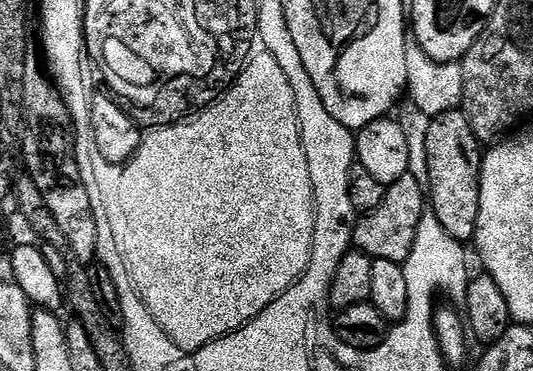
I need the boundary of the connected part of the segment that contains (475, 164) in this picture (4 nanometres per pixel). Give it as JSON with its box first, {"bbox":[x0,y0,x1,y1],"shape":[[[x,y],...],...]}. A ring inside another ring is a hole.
{"bbox":[425,110,485,242],"shape":[[[462,110],[454,112],[446,112],[440,116],[434,117],[429,126],[429,135],[425,138],[425,154],[429,162],[429,182],[431,183],[429,189],[429,208],[435,213],[437,222],[441,222],[441,226],[445,226],[445,230],[449,235],[460,242],[468,242],[467,240],[476,239],[477,233],[481,228],[481,170],[483,169],[483,157],[485,155],[484,149],[481,147],[479,139],[473,134],[473,126],[469,122],[469,118]]]}

